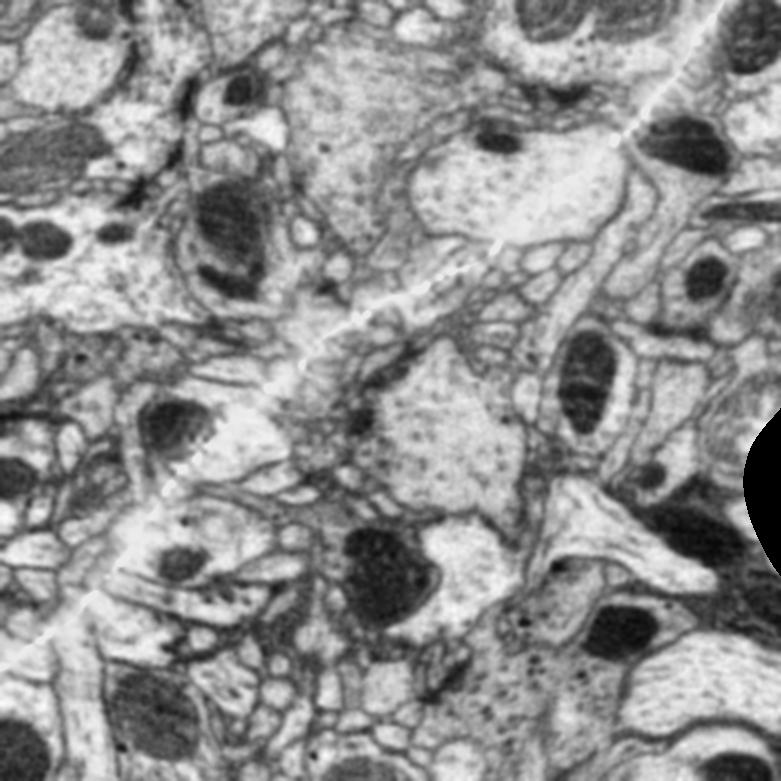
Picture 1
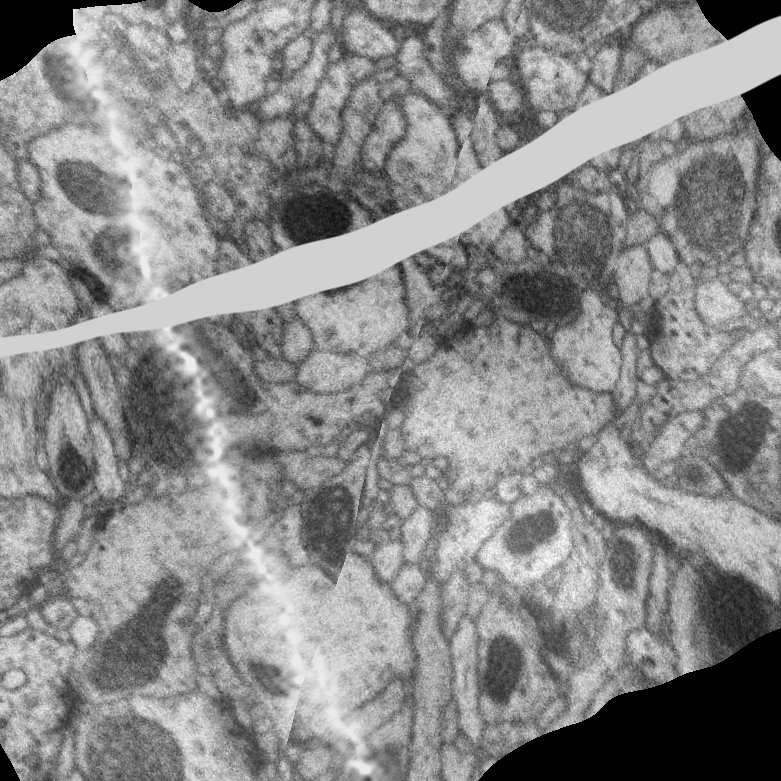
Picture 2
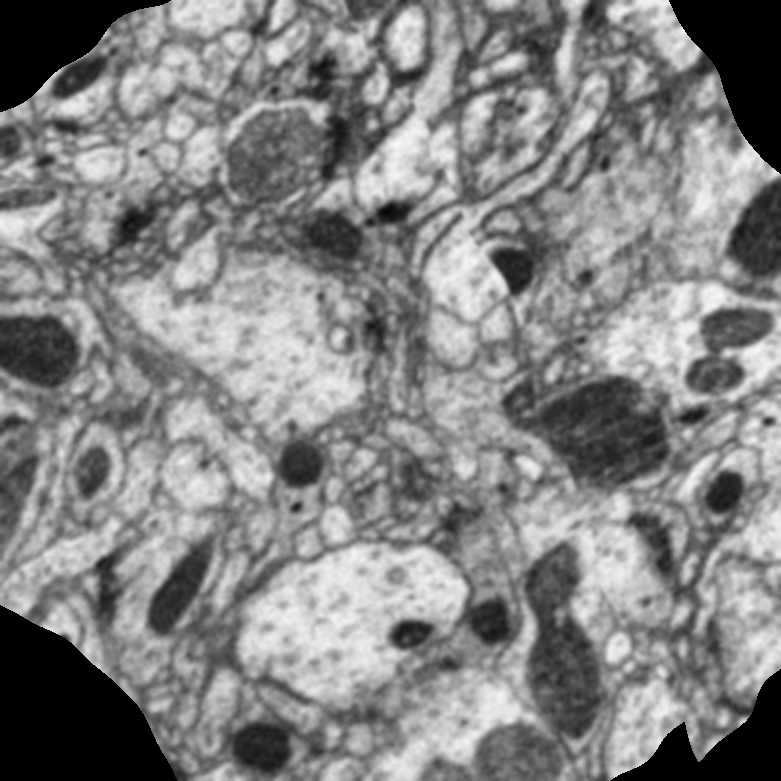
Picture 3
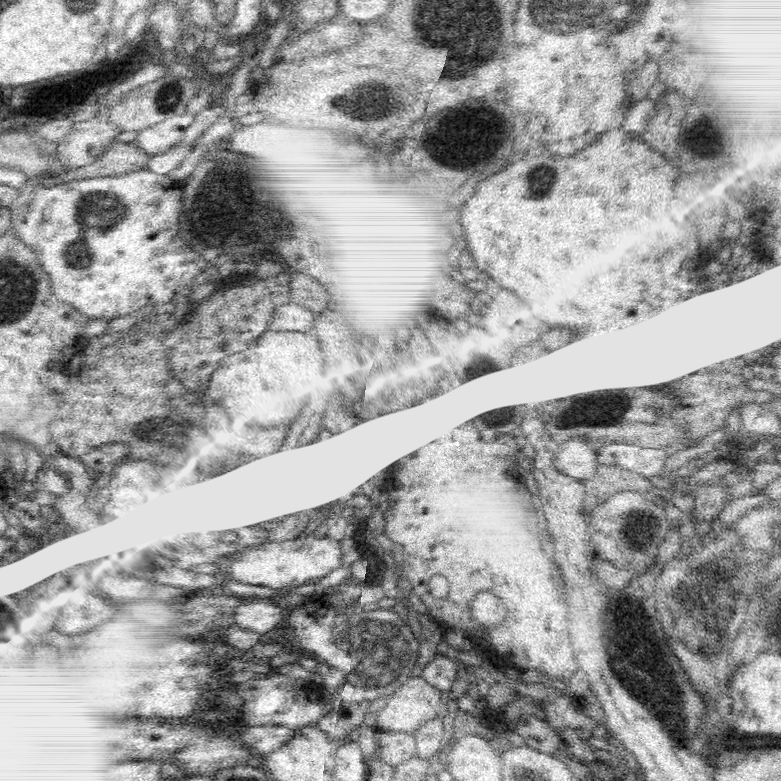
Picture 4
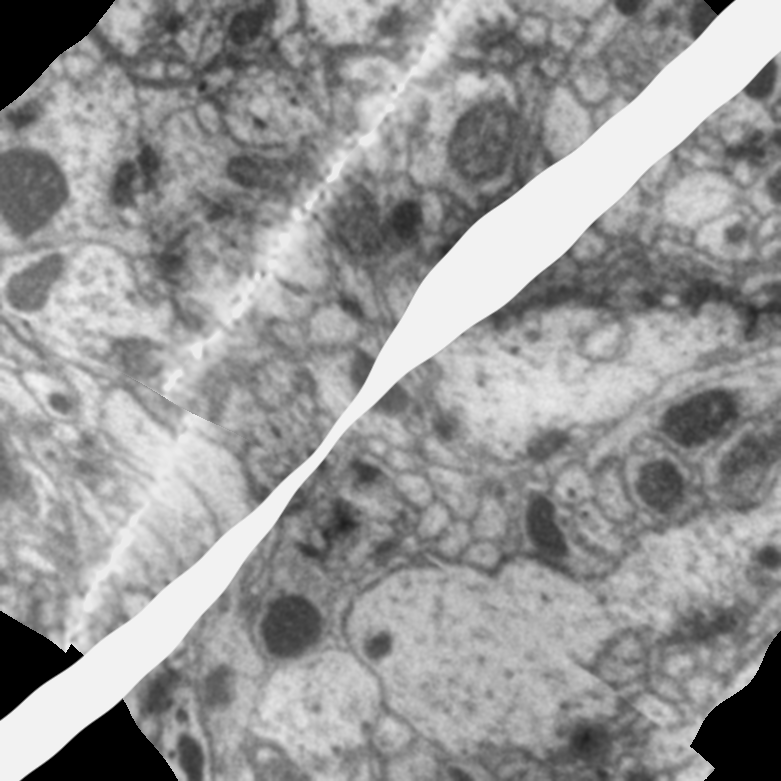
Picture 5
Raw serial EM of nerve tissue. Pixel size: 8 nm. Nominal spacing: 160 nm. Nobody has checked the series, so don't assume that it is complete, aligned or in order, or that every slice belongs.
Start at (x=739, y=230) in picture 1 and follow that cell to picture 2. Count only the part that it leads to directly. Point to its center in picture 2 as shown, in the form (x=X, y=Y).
(x=465, y=656)

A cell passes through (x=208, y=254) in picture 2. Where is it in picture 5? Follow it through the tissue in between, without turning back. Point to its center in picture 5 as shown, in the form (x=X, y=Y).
(x=74, y=298)

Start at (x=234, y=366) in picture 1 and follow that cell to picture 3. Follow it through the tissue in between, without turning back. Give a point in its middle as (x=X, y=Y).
(x=496, y=324)

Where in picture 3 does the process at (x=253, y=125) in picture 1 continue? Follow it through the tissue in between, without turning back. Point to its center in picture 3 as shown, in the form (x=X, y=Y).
(x=685, y=494)

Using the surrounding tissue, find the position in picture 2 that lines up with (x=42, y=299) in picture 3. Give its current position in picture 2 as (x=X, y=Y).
(x=711, y=434)

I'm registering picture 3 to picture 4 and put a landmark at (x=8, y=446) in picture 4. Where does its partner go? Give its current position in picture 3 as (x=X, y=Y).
(x=664, y=82)

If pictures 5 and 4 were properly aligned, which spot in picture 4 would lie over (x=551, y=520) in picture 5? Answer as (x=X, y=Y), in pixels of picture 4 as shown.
(x=573, y=432)

